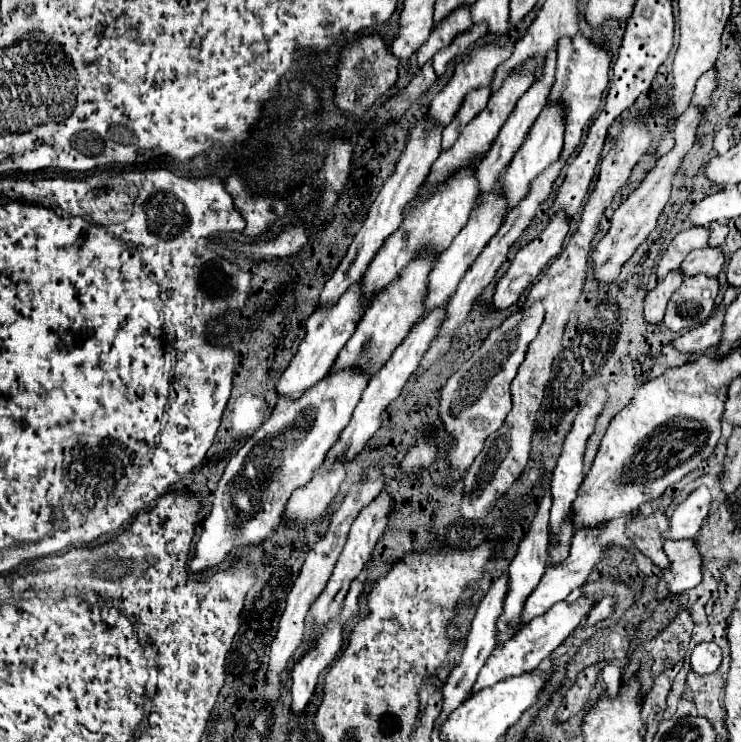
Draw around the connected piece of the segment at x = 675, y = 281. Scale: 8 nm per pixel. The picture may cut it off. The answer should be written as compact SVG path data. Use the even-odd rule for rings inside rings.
M674 270L662 282L658 282L658 286L654 290L650 290L646 294L646 300L644 300L644 318L650 324L662 322L664 312L666 312L666 304L668 304L672 292L682 284L682 278L686 278L686 276L682 276L680 270Z

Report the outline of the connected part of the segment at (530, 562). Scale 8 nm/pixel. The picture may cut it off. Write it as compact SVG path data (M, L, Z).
M546 492L546 496L540 500L538 504L538 512L536 518L528 530L528 534L522 538L520 546L518 546L518 554L516 558L510 562L510 572L508 572L508 592L504 598L504 608L502 614L498 616L498 624L496 624L496 640L498 644L504 644L506 640L510 640L510 636L516 636L522 630L522 608L526 604L526 598L530 596L530 592L534 592L534 588L538 586L538 582L542 580L544 572L546 572L546 558L548 558L548 512L552 506L552 498Z

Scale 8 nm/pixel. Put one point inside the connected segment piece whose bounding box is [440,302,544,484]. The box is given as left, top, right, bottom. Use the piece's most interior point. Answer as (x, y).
(475, 401)

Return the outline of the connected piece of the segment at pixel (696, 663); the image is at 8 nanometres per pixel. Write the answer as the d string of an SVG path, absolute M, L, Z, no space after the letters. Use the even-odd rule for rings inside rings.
M704 642L698 644L692 652L692 670L700 676L704 674L712 674L718 670L718 666L722 664L722 650L712 644L712 642Z

